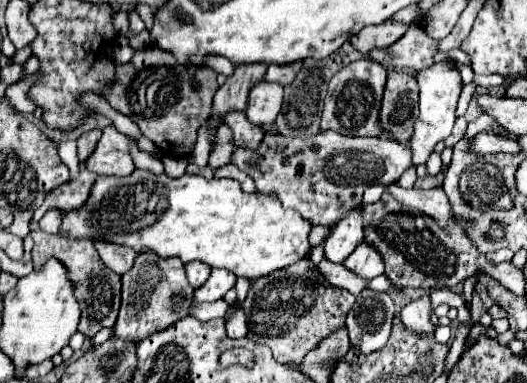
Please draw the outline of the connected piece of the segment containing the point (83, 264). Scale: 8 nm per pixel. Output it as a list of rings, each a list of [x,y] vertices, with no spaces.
[[[33,231],[31,233],[35,245],[33,245],[33,263],[35,269],[39,269],[47,259],[57,257],[65,263],[69,271],[69,279],[73,279],[75,291],[77,291],[77,301],[81,303],[81,323],[79,331],[85,333],[87,337],[95,337],[101,327],[113,327],[117,321],[119,313],[119,303],[121,303],[121,281],[119,275],[109,271],[105,263],[101,263],[101,257],[97,255],[97,249],[93,247],[91,239],[71,239],[63,233],[45,233],[45,231]]]

